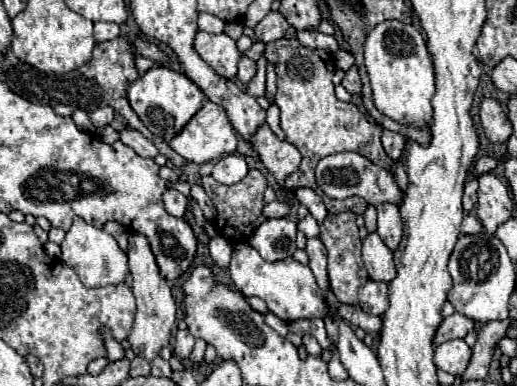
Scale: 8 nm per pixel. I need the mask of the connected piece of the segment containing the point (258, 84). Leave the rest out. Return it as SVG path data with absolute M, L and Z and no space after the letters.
M261 56L257 60L257 74L251 80L251 84L247 86L247 94L253 98L265 96L265 64L267 64L267 60L265 60L265 56Z

